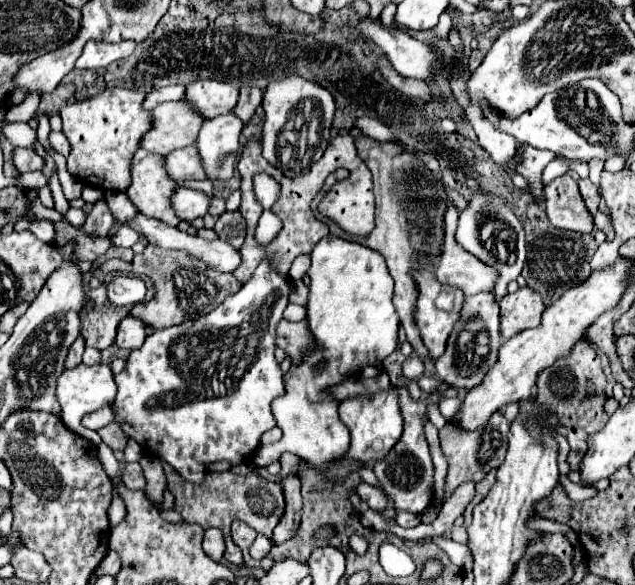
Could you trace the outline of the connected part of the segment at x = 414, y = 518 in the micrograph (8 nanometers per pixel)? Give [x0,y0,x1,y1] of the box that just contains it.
[393,505,421,527]

